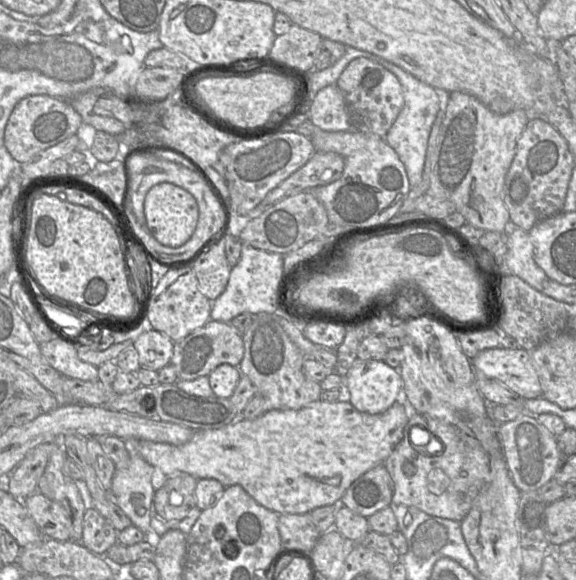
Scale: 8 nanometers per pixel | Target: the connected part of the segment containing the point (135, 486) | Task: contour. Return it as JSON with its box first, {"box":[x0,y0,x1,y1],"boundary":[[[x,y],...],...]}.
{"box":[111,451,155,533],"boundary":[[[131,451],[129,465],[116,469],[111,483],[114,503],[143,533],[150,529],[150,506],[155,492],[151,484],[154,470],[152,465]]]}

